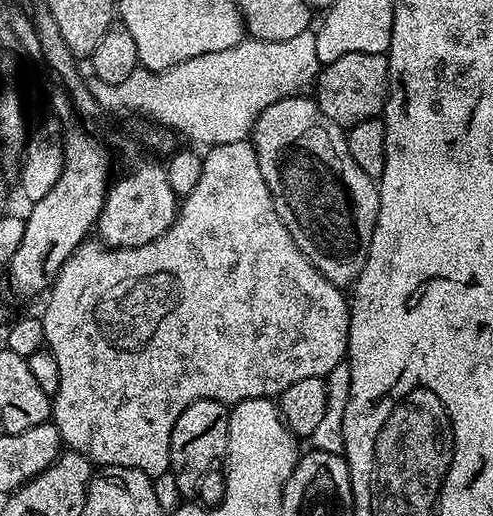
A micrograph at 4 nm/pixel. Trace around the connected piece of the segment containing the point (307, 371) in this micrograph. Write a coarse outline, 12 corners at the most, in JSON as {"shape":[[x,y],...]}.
{"shape":[[250,141],[157,240],[77,247],[41,311],[50,421],[171,469],[197,400],[346,359],[348,295]]}

